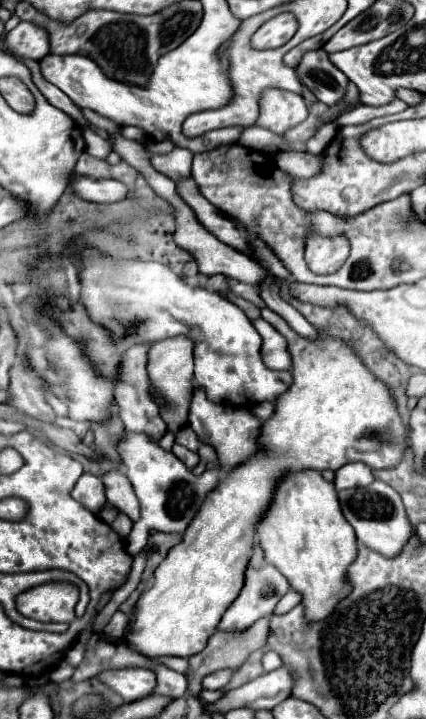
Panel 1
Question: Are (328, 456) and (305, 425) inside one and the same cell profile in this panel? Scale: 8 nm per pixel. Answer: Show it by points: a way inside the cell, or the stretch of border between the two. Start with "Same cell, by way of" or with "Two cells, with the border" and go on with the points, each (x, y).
Same cell, by way of (306, 446)

